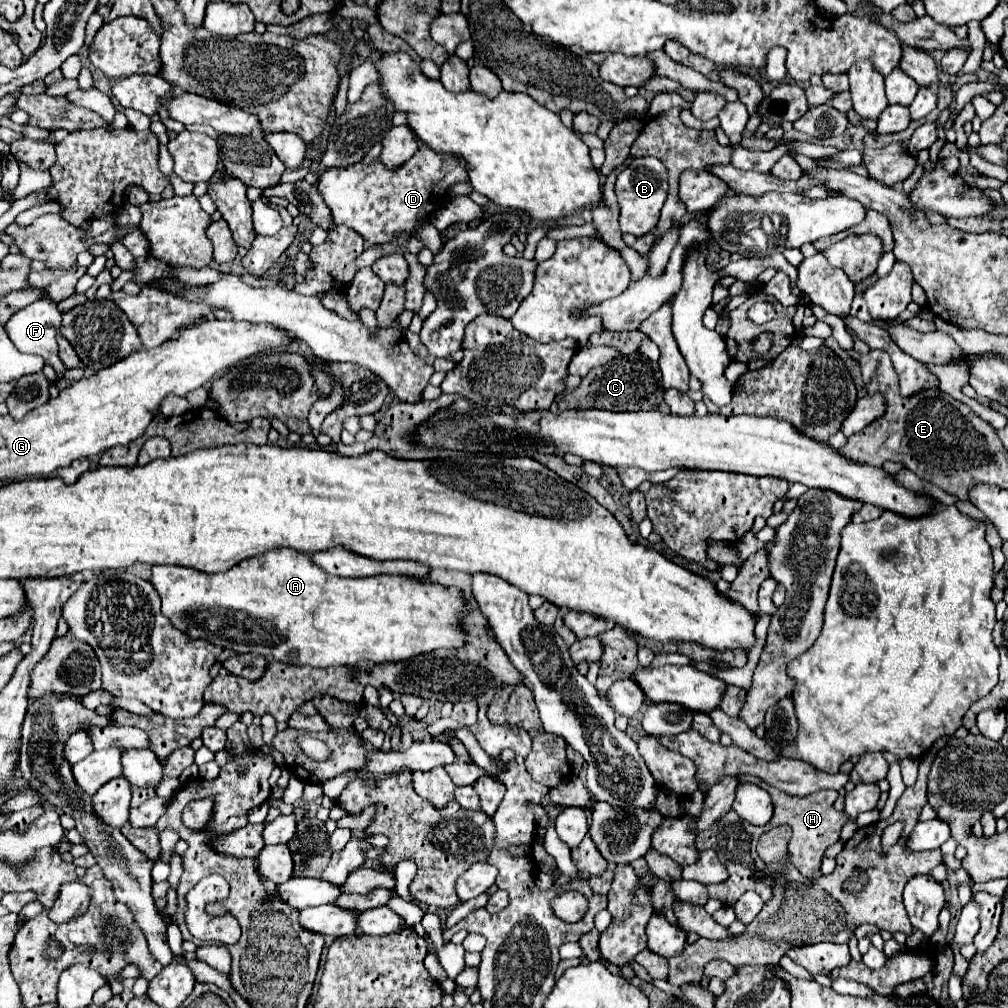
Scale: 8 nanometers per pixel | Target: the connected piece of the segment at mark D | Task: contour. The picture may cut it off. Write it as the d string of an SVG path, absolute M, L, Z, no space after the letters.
M420 145L414 157L394 171L388 171L380 161L374 161L368 167L356 163L348 169L326 169L320 175L318 191L332 209L336 225L358 231L364 237L366 247L372 247L390 243L402 233L414 235L418 225L424 225L428 221L426 217L443 205L442 195L460 181L468 181L460 159L434 153L430 147Z

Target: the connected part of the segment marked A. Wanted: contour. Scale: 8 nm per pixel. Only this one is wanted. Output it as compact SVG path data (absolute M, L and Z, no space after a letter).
M292 549L262 553L260 557L242 561L236 569L214 575L178 565L156 565L150 573L150 583L162 599L160 611L176 629L192 639L206 639L212 645L220 645L222 649L232 649L236 653L254 653L290 665L327 668L356 665L364 659L374 663L398 661L440 647L464 645L464 633L460 629L460 621L456 619L466 605L462 591L398 575L342 579L328 575L324 569L312 565L306 553L296 553Z

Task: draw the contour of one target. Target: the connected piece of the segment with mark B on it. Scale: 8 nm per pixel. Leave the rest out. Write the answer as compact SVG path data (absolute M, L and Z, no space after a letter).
M640 157L632 159L628 167L624 167L616 179L616 197L620 205L620 231L630 235L646 235L650 229L656 227L660 219L660 209L666 201L668 193L668 171L662 165L662 161L656 161L656 157Z

